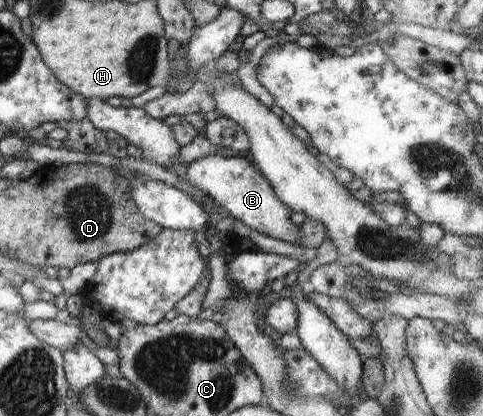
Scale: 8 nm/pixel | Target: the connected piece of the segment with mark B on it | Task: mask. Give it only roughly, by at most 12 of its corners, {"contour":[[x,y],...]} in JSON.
{"contour":[[248,155],[202,157],[184,179],[252,230],[300,226]]}

